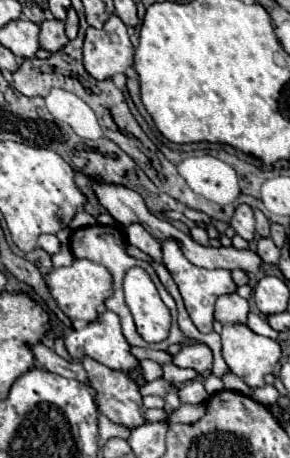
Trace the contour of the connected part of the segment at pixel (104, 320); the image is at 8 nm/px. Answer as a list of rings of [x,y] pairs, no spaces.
[[[103,311],[97,321],[89,323],[85,329],[79,329],[79,331],[73,331],[71,335],[67,335],[67,337],[65,337],[65,347],[67,347],[67,351],[71,353],[71,357],[75,357],[75,359],[77,359],[77,355],[81,355],[81,357],[93,357],[95,361],[103,363],[103,365],[109,367],[109,369],[127,373],[129,379],[131,379],[133,383],[137,383],[139,387],[143,387],[143,385],[147,383],[145,377],[143,377],[143,371],[141,371],[139,359],[131,353],[131,345],[127,343],[125,335],[121,333],[119,317],[117,317],[117,313],[113,313],[113,311]]]

